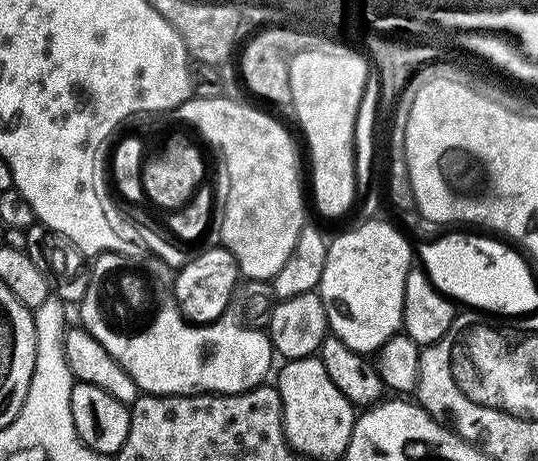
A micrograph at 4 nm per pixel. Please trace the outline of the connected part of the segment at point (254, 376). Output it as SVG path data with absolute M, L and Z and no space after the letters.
M129 252L99 254L92 259L89 283L84 300L79 303L80 325L135 380L138 391L146 394L238 394L262 385L274 369L273 342L264 329L246 326L240 321L218 320L194 325L181 314L173 287L175 270L163 258L144 256L132 258Z

